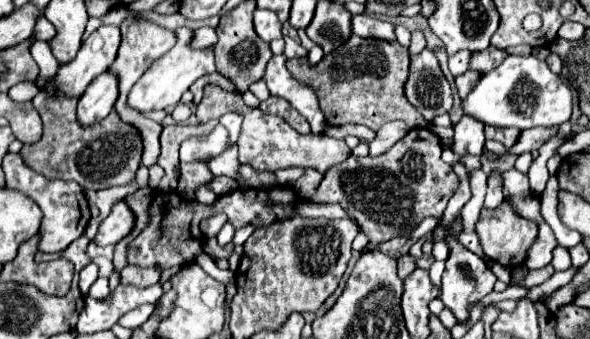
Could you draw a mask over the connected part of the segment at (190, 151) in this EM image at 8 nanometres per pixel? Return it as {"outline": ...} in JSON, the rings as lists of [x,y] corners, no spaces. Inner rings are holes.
{"outline":[[[223,124],[207,136],[191,136],[181,144],[181,162],[209,162],[229,148],[229,132]]]}

